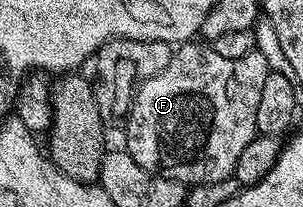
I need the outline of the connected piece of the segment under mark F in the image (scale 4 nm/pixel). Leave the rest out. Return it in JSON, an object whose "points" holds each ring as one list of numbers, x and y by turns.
{"points":[[202,41,183,43,171,54,168,65,156,73,134,98,129,115,124,120,126,143,124,149,144,169,153,175,175,179,187,185,215,183,234,174,236,161,258,134,256,108,260,106,260,92,268,81,272,64,261,49,249,51,244,57,220,57,213,46]]}

